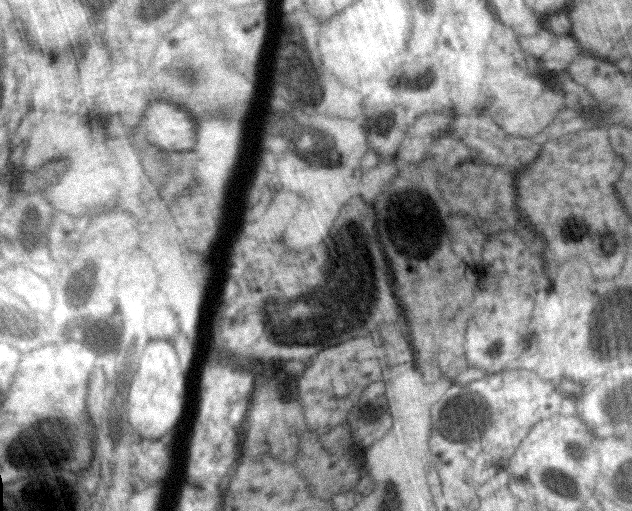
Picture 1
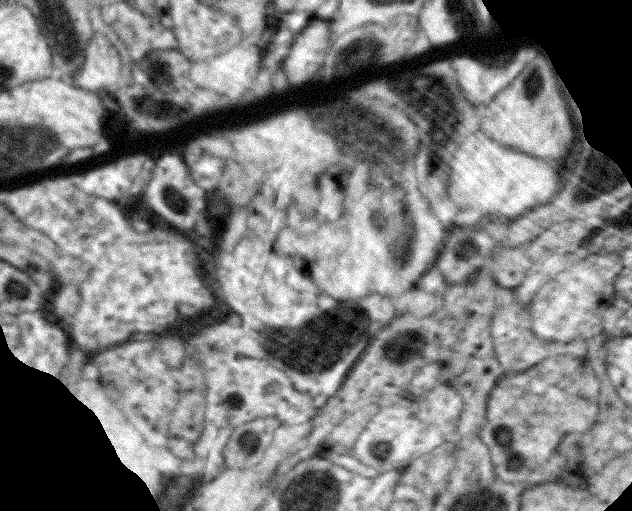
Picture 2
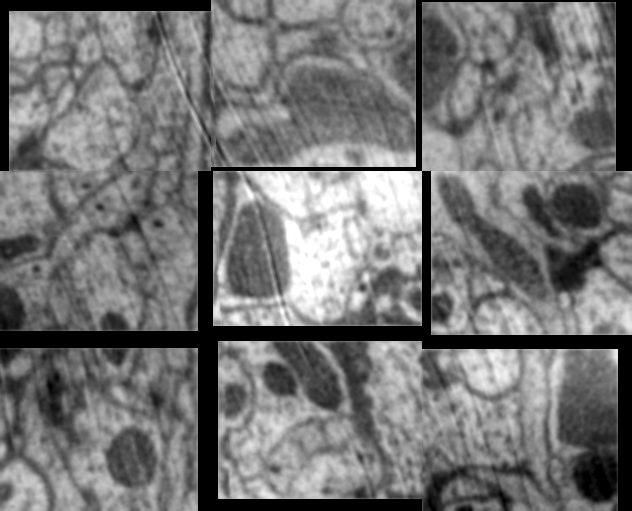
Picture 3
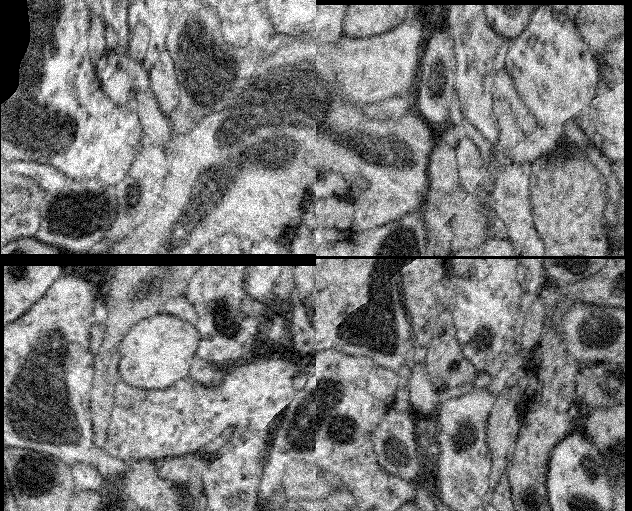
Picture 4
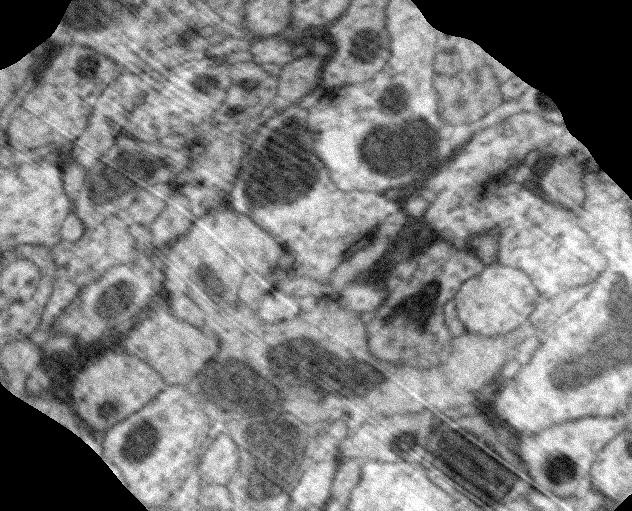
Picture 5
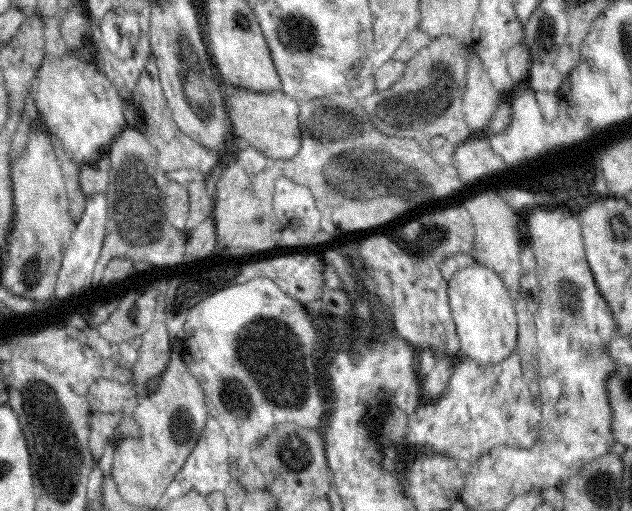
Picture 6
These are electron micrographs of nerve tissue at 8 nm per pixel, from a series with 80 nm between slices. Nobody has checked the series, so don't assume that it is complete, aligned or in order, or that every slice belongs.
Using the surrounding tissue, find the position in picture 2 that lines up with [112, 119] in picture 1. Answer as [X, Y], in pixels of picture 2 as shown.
[276, 29]

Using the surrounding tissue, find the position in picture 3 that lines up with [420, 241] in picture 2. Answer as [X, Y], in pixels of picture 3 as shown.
[239, 132]

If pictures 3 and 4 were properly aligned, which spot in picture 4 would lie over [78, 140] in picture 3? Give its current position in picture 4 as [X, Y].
[558, 84]

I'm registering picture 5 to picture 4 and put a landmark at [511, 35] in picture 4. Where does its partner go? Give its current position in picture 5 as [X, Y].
[41, 256]

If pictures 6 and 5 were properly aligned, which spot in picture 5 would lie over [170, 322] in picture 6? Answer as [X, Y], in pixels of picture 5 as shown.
[291, 104]

